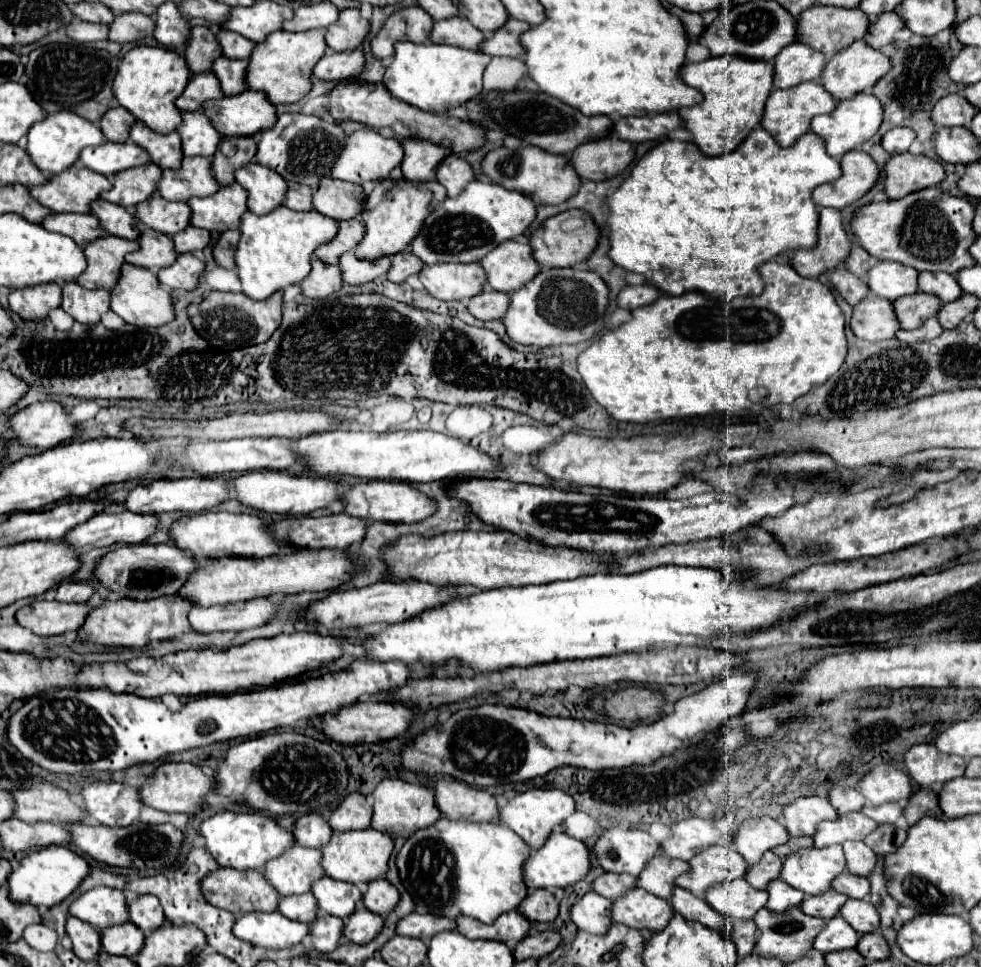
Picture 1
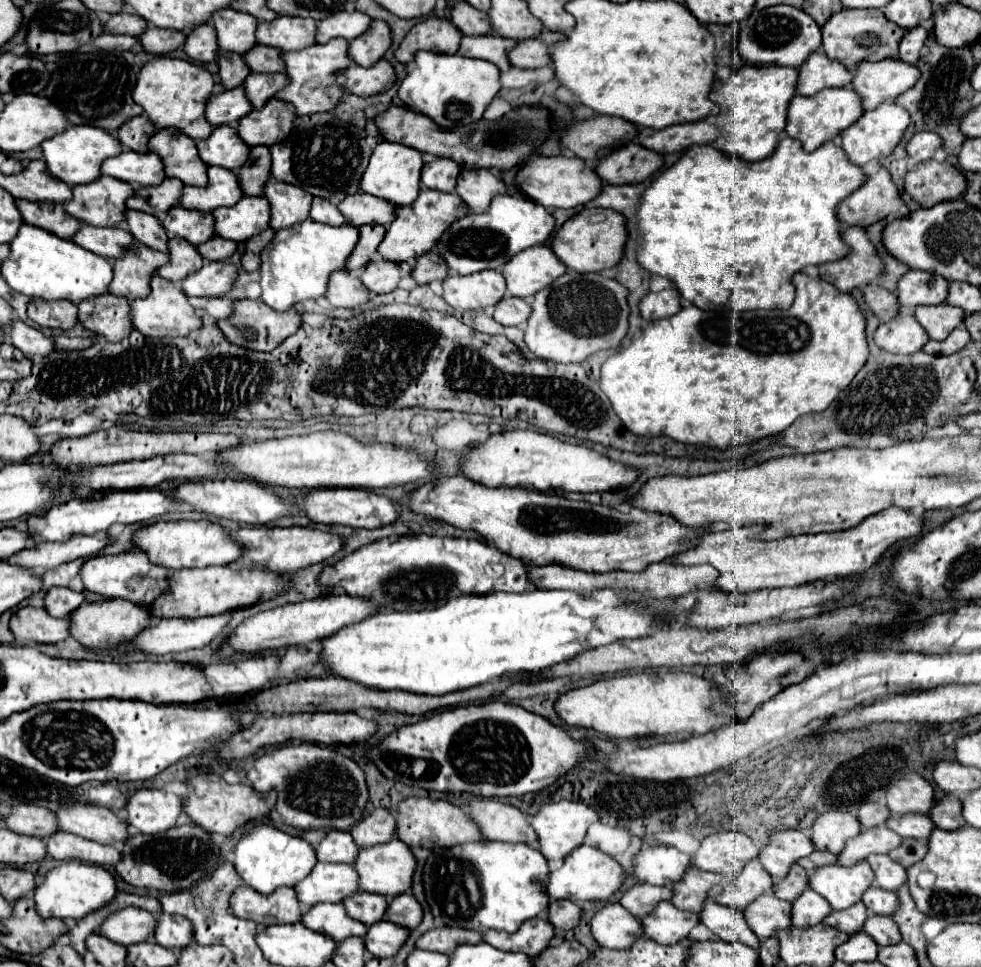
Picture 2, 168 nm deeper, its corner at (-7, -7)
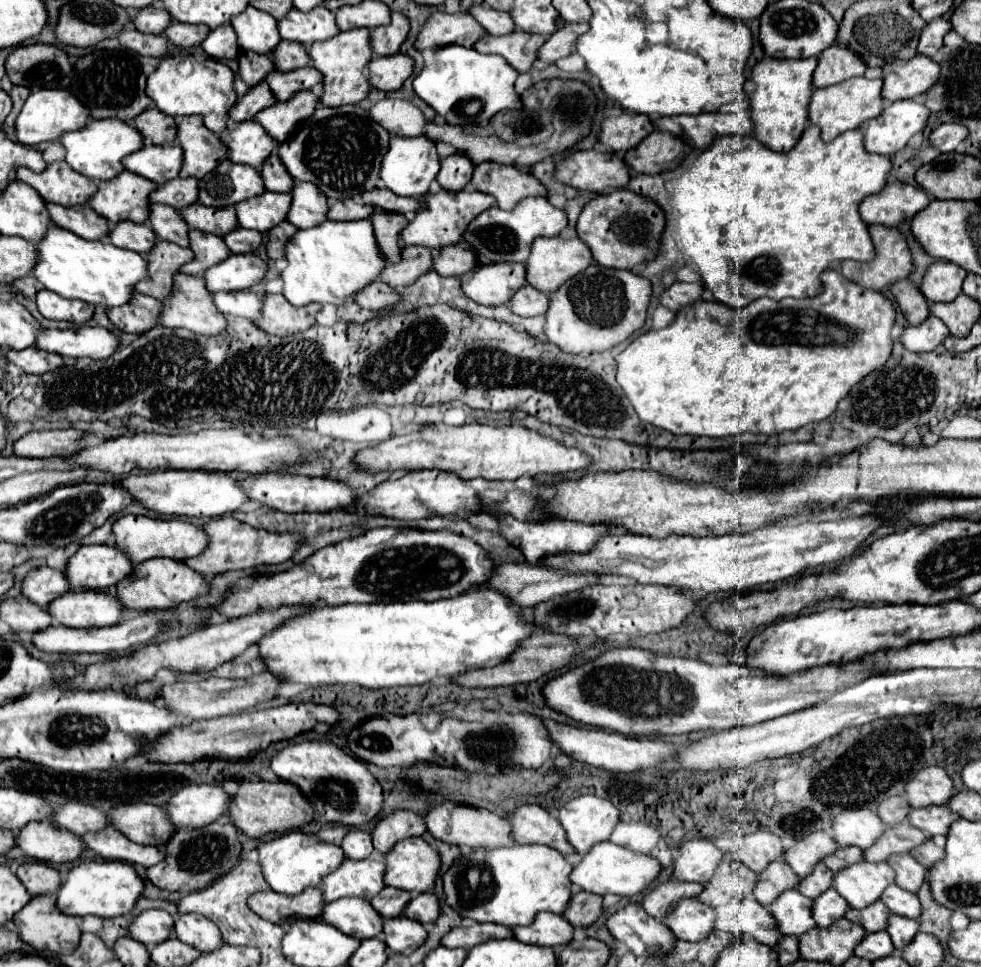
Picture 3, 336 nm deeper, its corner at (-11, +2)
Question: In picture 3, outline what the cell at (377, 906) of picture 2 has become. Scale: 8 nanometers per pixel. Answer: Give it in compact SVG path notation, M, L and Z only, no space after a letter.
M388 886L378 896L374 896L370 902L384 918L396 918L396 916L402 916L404 908L408 906L408 900L412 900L410 892Z

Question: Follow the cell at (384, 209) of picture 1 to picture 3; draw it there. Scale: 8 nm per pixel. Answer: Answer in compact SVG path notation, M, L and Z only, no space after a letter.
M440 190L434 196L426 196L428 208L420 210L416 214L416 218L402 230L400 238L406 246L416 244L416 246L426 246L426 248L444 248L444 246L452 246L456 242L460 242L460 236L464 234L464 228L468 228L468 224L484 210L492 208L496 204L496 200L492 200L492 196L484 194L484 192L444 192Z

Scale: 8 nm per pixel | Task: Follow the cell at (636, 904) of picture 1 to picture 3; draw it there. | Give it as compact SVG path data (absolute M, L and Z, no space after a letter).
M686 898L672 910L672 914L664 922L678 940L700 942L714 932L716 910L708 904L702 904L698 898Z

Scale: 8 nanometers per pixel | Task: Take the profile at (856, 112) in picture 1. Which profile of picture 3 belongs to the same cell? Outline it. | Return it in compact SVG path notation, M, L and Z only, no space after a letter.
M900 100L886 104L878 118L868 120L864 130L864 144L868 152L892 156L902 150L908 140L922 132L928 122L928 108L914 100Z

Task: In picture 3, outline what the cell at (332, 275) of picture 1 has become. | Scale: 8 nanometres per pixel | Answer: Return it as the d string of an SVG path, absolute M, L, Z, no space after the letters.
M378 280L378 282L372 282L370 286L366 286L364 292L360 290L354 296L354 302L360 304L362 308L368 308L368 310L382 310L382 308L398 304L400 294L394 288L390 288L388 284Z

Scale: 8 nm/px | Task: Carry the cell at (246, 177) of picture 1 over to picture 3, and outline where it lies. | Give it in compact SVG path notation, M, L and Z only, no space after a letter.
M298 182L292 190L292 208L288 212L288 222L298 228L312 228L324 224L328 214L328 198L316 184Z

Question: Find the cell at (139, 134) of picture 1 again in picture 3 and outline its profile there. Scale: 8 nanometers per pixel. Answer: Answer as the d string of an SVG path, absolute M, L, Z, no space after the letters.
M202 116L178 118L178 142L184 150L182 178L194 176L200 180L212 172L220 160L228 158L224 144L220 144L220 136L204 126Z

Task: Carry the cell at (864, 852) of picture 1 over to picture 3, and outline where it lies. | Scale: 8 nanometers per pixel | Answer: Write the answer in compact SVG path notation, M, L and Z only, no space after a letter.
M898 854L888 860L888 864L896 872L896 884L912 894L918 894L920 886L926 882L928 868L924 868L920 862L916 862L910 854Z

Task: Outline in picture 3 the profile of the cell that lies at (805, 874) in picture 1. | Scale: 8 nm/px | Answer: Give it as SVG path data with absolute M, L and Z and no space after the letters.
M858 862L834 876L834 888L852 908L866 908L880 900L884 888L894 884L896 874L886 862Z

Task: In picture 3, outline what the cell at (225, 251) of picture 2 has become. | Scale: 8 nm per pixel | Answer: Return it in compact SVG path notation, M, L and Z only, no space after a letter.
M238 226L236 230L224 236L224 242L234 254L246 254L246 252L254 252L262 244L262 234L256 230L246 230Z

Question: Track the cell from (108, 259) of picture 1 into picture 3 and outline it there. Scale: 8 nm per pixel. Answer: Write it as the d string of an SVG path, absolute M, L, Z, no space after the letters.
M158 242L148 254L148 270L150 280L142 280L136 284L136 290L140 294L164 300L172 294L172 276L180 270L182 264L188 260L194 260L194 254L190 248L180 248L172 242Z

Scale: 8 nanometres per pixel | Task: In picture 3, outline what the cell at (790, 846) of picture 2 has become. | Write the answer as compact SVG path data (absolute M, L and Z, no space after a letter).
M814 832L806 838L802 838L794 848L784 852L784 860L790 864L790 868L800 876L808 876L808 872L812 872L812 868L822 862L826 856L830 856L832 852L836 852L838 844L836 840L826 834L826 832Z

